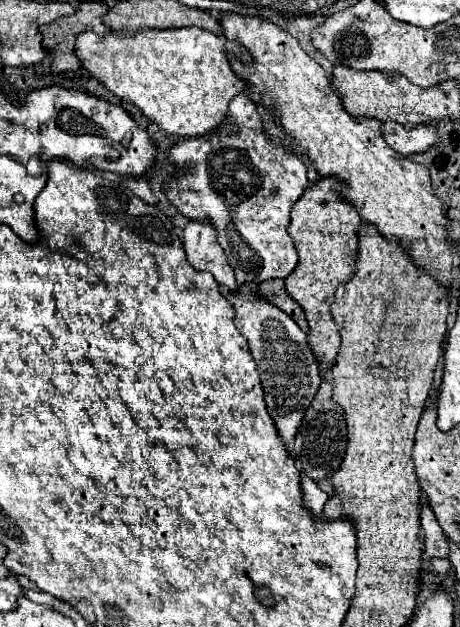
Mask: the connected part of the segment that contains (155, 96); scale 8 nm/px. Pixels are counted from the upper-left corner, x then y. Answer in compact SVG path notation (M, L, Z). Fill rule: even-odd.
M184 27L184 29L148 29L138 31L136 35L124 35L122 31L110 31L108 35L96 35L94 31L84 31L76 39L76 57L82 67L88 69L96 79L100 79L114 95L124 101L138 105L150 121L156 121L160 129L170 135L188 135L202 137L216 129L228 111L232 97L246 89L246 83L234 75L226 59L228 53L236 53L242 61L248 61L250 55L236 41L224 39L224 35L214 35L206 29Z

